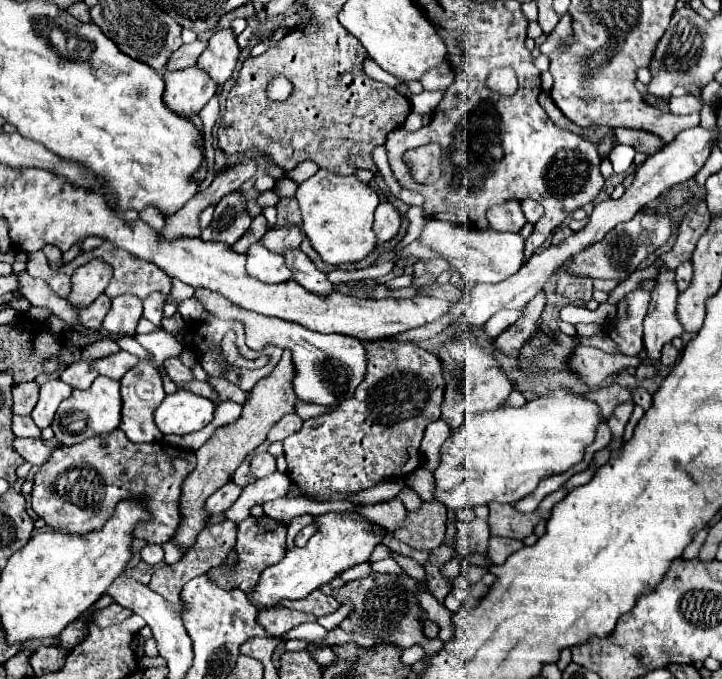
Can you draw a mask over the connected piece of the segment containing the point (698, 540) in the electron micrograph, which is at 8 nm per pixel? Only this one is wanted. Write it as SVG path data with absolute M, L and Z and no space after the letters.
M700 530L698 534L696 534L696 538L694 538L694 542L684 550L684 554L682 554L682 558L684 560L692 560L692 558L696 558L698 556L698 552L700 552L700 548L702 548L702 544L704 544L704 540L706 540L706 530Z

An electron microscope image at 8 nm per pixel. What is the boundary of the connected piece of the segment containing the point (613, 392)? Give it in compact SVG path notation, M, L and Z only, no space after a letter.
M612 384L608 388L600 388L596 392L586 392L582 396L596 402L598 408L600 408L600 416L605 419L612 414L612 410L618 406L618 402L630 400L630 392L624 386L618 386L618 384Z

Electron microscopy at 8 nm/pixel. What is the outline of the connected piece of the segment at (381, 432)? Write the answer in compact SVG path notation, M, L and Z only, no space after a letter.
M398 340L366 342L368 368L354 396L328 414L302 422L302 428L284 438L288 476L314 496L346 500L350 492L366 490L390 478L404 478L420 464L420 440L430 422L440 418L444 378L438 358Z

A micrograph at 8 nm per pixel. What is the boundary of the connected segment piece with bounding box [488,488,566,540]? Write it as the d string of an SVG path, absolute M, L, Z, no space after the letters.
M562 488L556 490L548 498L544 498L542 504L530 514L522 514L522 512L514 510L510 504L492 502L492 506L488 506L490 508L490 516L488 516L490 534L492 536L504 536L504 538L516 538L516 540L522 540L522 538L530 536L534 526L540 520L550 518L550 512L552 512L554 504L560 502L564 496L566 496L566 492Z

